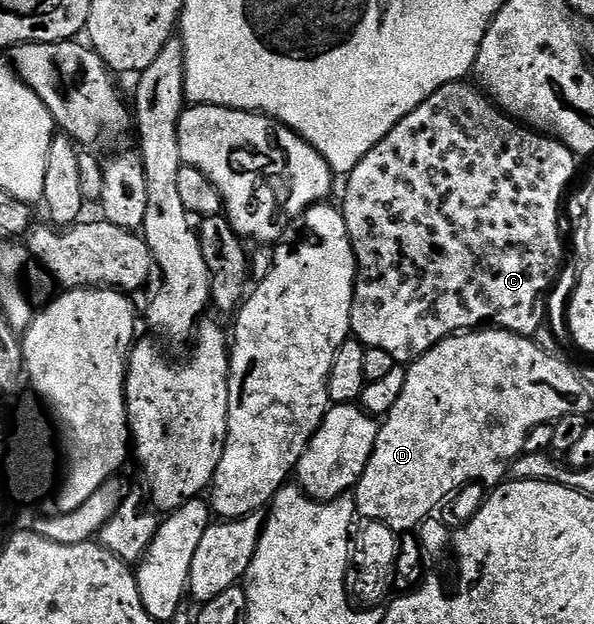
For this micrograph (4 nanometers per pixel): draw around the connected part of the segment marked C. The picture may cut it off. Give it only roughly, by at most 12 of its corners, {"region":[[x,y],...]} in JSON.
{"region":[[449,83],[352,169],[350,333],[533,337],[576,156]]}

